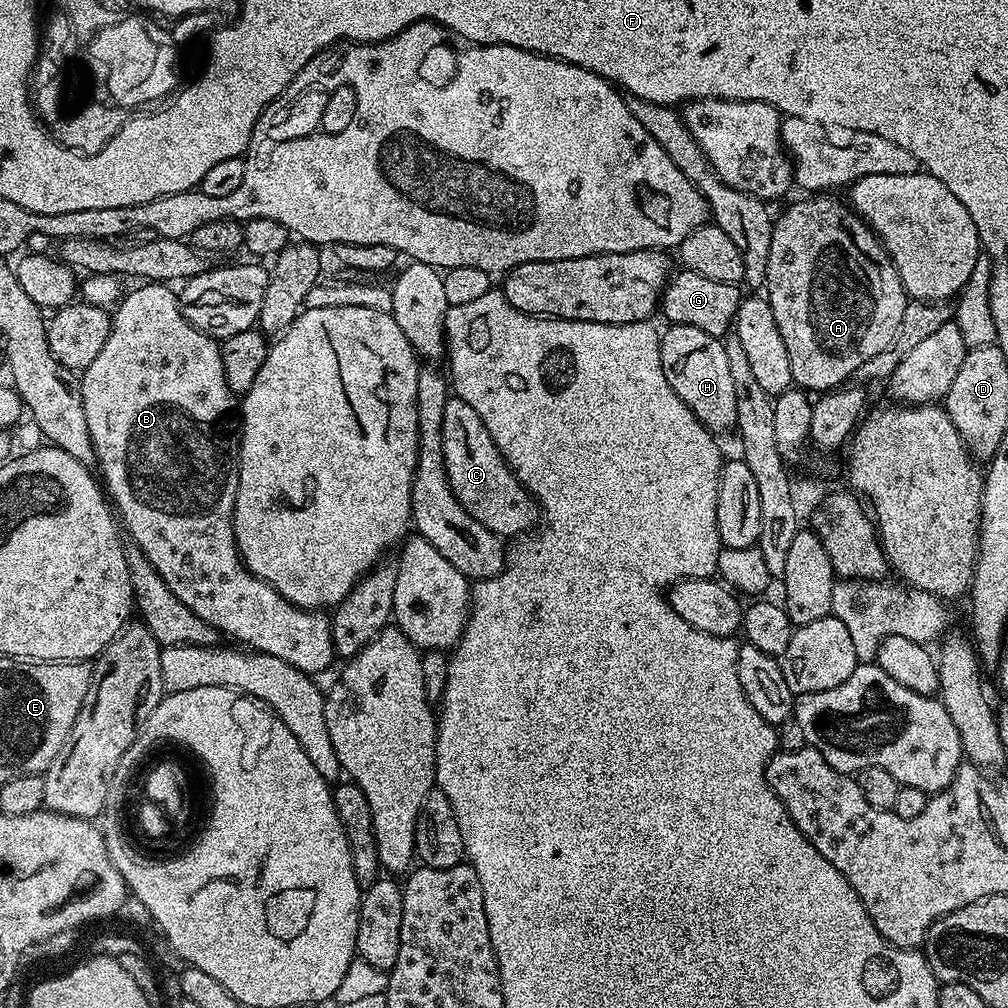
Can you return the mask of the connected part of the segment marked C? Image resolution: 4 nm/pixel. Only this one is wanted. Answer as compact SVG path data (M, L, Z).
M455 394L449 395L446 414L442 414L442 454L453 494L466 514L482 522L486 530L501 538L519 538L537 523L536 501L518 482L494 438L490 438L490 430L486 430L482 418Z

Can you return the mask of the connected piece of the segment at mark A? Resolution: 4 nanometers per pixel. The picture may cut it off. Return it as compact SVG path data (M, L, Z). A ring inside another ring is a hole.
M812 194L808 200L800 200L792 204L781 216L775 217L770 238L770 262L766 262L766 299L770 302L770 310L774 310L774 322L778 322L778 334L782 334L782 342L786 342L786 350L790 354L790 370L793 381L799 387L812 394L823 394L829 390L835 390L845 382L855 377L858 366L862 362L870 362L874 354L882 354L890 342L898 334L898 326L902 326L902 314L906 314L906 306L910 303L910 297L904 288L902 278L898 274L892 257L888 255L879 236L868 224L864 222L843 200L835 200L832 194Z

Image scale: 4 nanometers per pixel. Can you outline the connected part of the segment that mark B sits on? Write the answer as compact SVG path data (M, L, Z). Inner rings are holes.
M144 282L139 286L141 288L134 289L129 296L127 293L115 305L110 338L106 338L106 346L102 346L98 358L94 358L94 362L90 362L90 366L83 369L78 380L82 402L86 410L86 426L90 430L90 438L96 451L96 464L98 469L100 468L99 475L102 477L103 487L106 489L123 527L124 524L128 527L128 532L132 535L129 536L131 543L136 544L144 551L146 558L150 558L154 570L158 570L158 574L166 582L166 586L170 586L172 593L182 602L186 602L186 606L190 606L190 610L194 610L194 614L198 614L198 618L202 618L210 626L214 626L217 632L225 637L233 636L236 639L233 641L239 642L249 649L265 652L274 658L282 658L282 662L290 662L290 666L309 674L324 672L331 666L332 660L334 661L331 619L323 611L298 608L291 604L274 586L270 586L265 580L255 576L240 560L236 549L234 530L232 529L232 507L238 486L238 470L236 469L238 460L234 455L233 433L232 436L228 433L228 424L224 421L224 415L232 408L234 394L228 389L226 374L222 370L222 354L219 343L213 337L198 331L184 317L177 293L171 292L168 289L171 287L167 283Z

